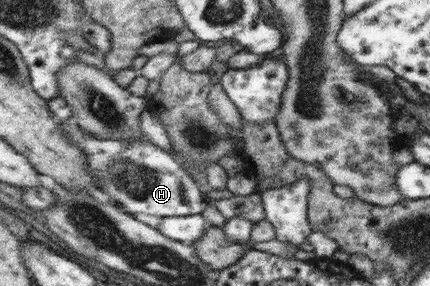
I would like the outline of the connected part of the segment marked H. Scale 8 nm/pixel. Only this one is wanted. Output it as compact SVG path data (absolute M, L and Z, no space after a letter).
M74 119L64 121L62 125L66 135L89 155L93 176L97 176L101 184L102 196L123 206L128 213L142 212L162 218L195 216L206 212L211 205L188 168L162 146L154 144L150 136L144 134L136 140L100 140L92 132L84 130Z

